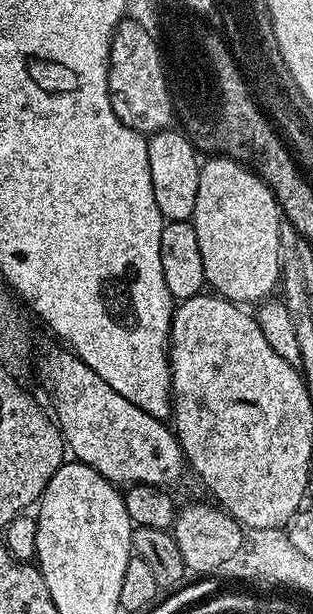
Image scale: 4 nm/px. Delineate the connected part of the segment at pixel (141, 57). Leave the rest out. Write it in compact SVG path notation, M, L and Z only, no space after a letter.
M126 17L114 30L114 40L110 46L110 90L115 96L122 95L127 109L134 114L134 130L143 133L167 130L176 116L172 87L170 83L166 84L163 52L156 39L143 26Z

